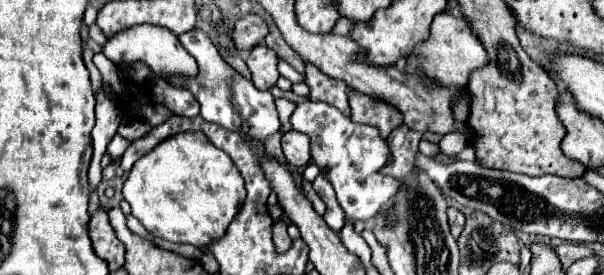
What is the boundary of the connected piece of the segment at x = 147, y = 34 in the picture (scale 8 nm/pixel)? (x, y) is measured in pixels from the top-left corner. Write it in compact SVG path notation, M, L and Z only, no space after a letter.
M140 24L140 26L132 26L126 28L124 32L116 34L114 38L110 38L104 46L102 46L102 54L114 62L114 64L122 64L122 62L134 62L134 60L144 60L158 76L160 74L184 74L184 76L194 76L198 72L198 64L196 60L182 48L182 44L178 42L178 38L168 32L168 28L160 28L156 24Z

